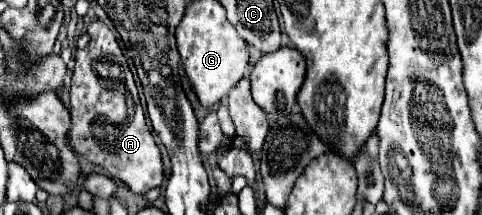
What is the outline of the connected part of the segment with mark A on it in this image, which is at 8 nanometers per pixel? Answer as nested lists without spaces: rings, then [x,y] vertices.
[[[96,20],[86,32],[90,34],[90,42],[74,56],[72,82],[68,88],[72,116],[68,144],[74,154],[102,166],[108,176],[126,182],[132,192],[146,194],[150,188],[162,184],[164,166],[154,136],[146,126],[136,82],[112,30]]]

